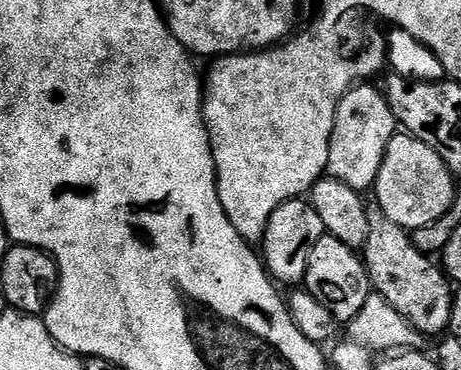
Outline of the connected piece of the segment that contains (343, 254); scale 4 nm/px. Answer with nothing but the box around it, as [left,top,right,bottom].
[303,234,371,322]

